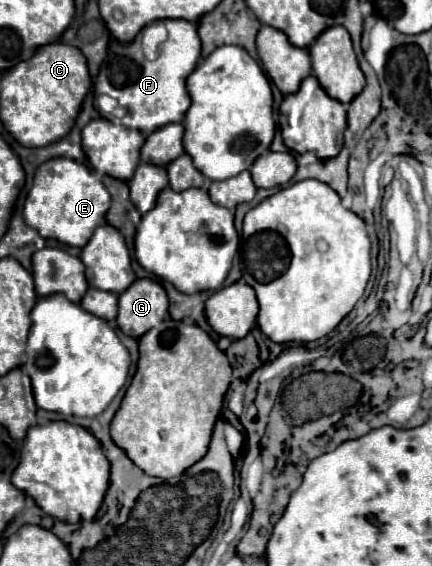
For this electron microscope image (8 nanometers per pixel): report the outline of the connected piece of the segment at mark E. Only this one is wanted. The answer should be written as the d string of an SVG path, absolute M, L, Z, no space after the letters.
M53 158L43 162L33 178L33 188L27 194L23 218L43 238L59 240L67 246L83 248L93 230L105 222L105 214L111 206L111 196L101 180L89 172L85 164L69 158Z

